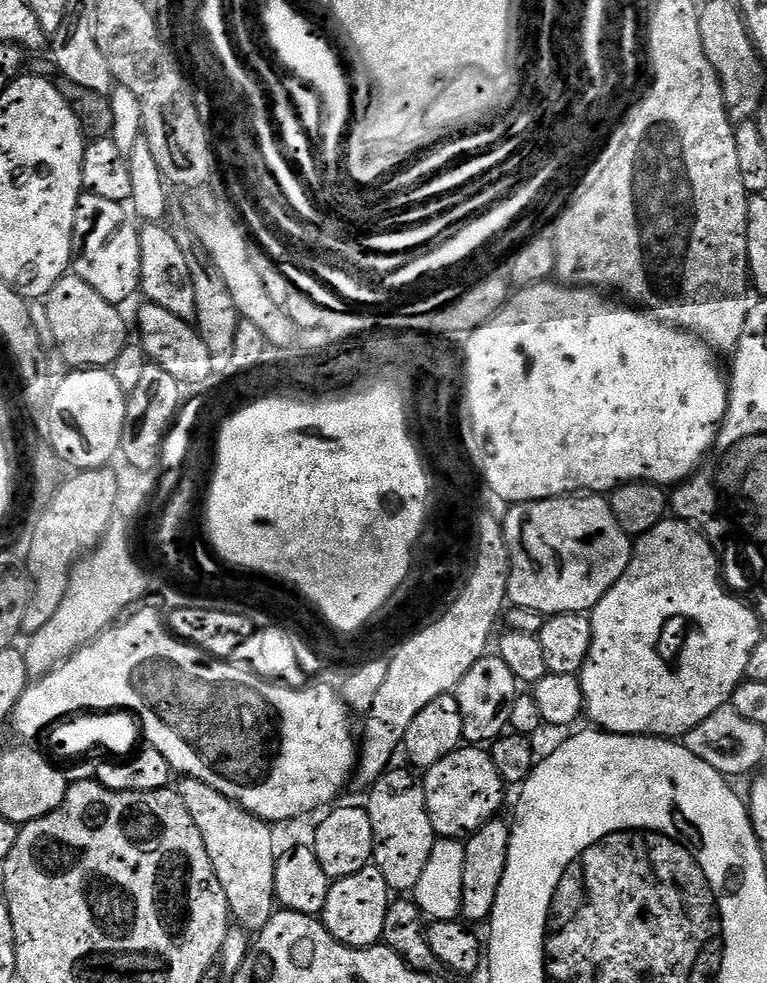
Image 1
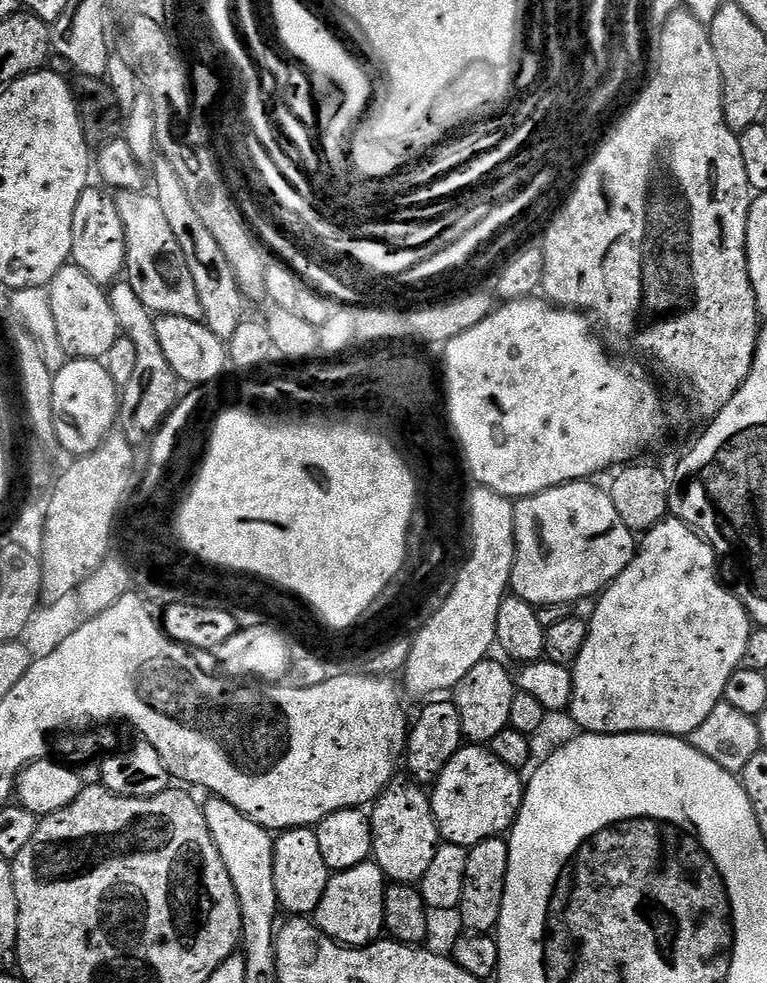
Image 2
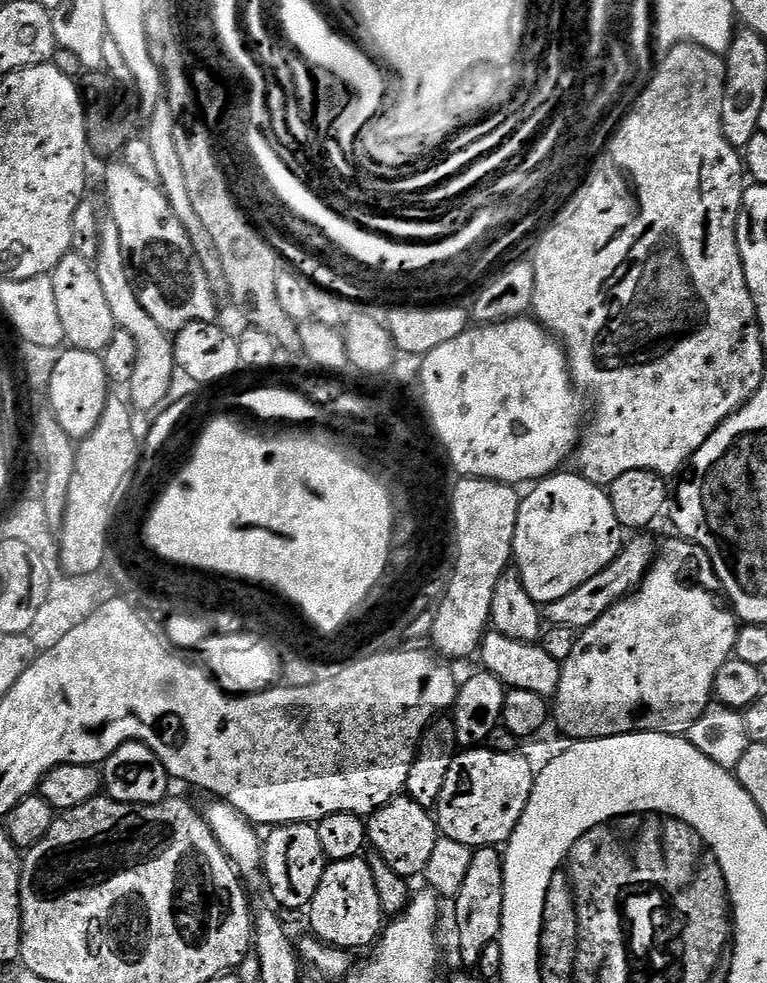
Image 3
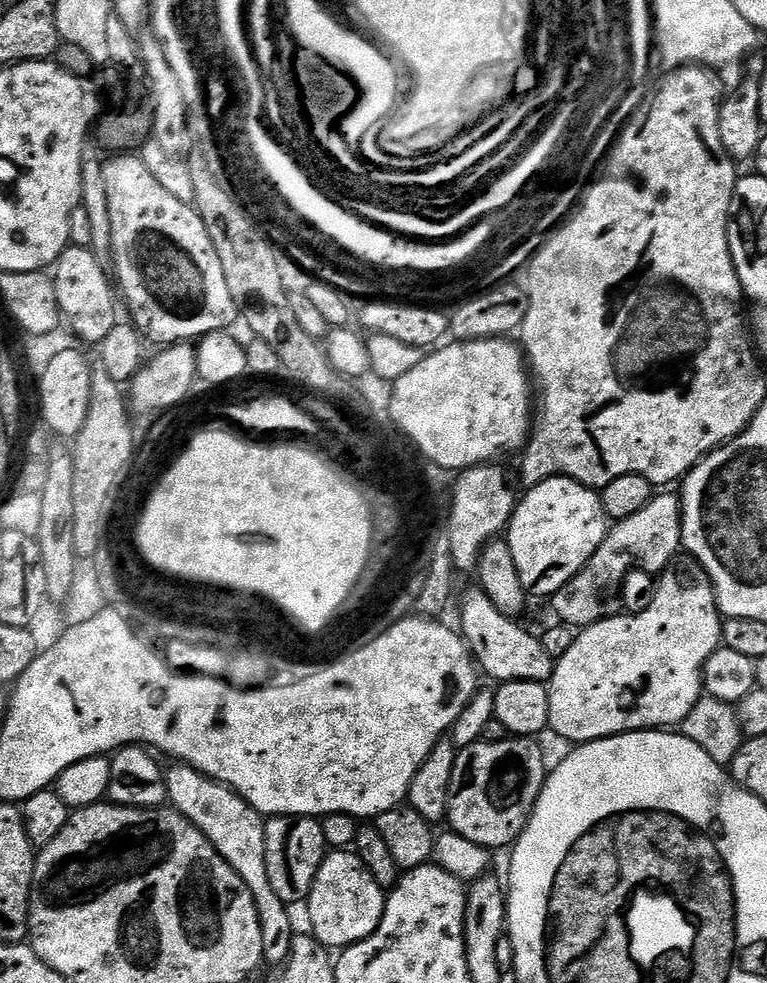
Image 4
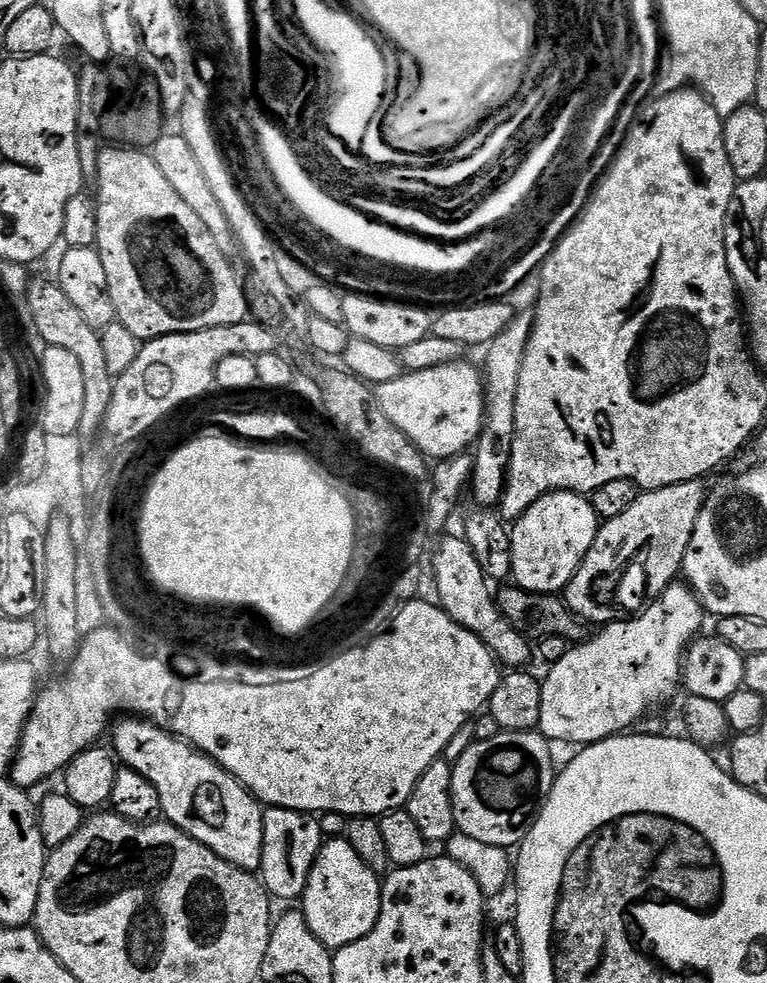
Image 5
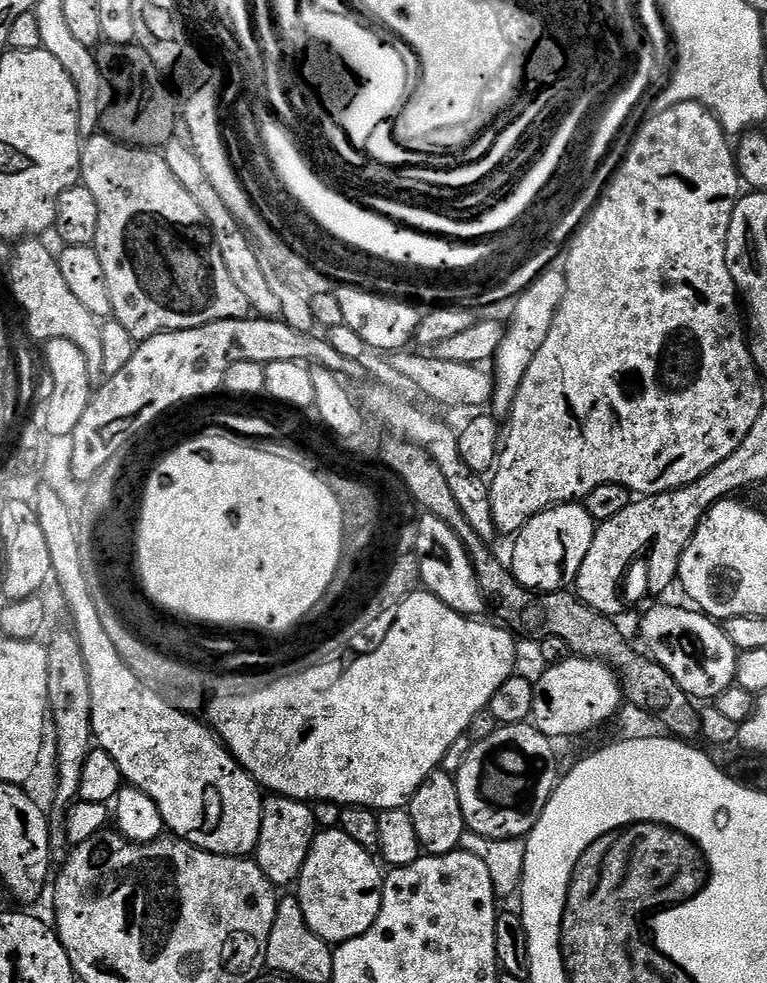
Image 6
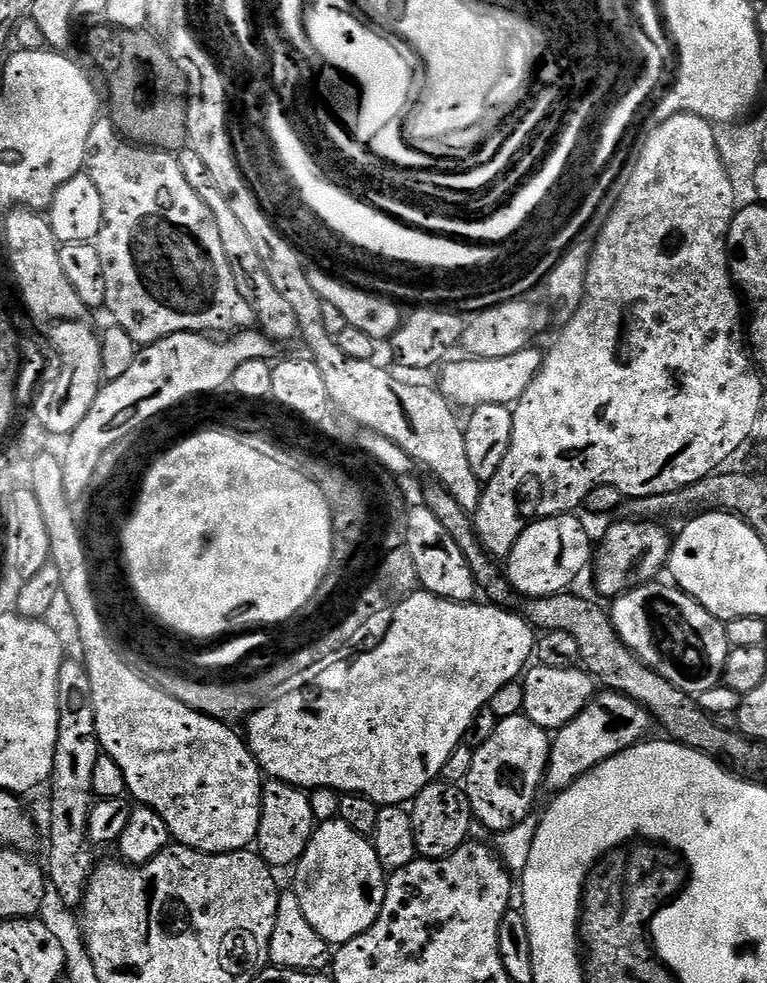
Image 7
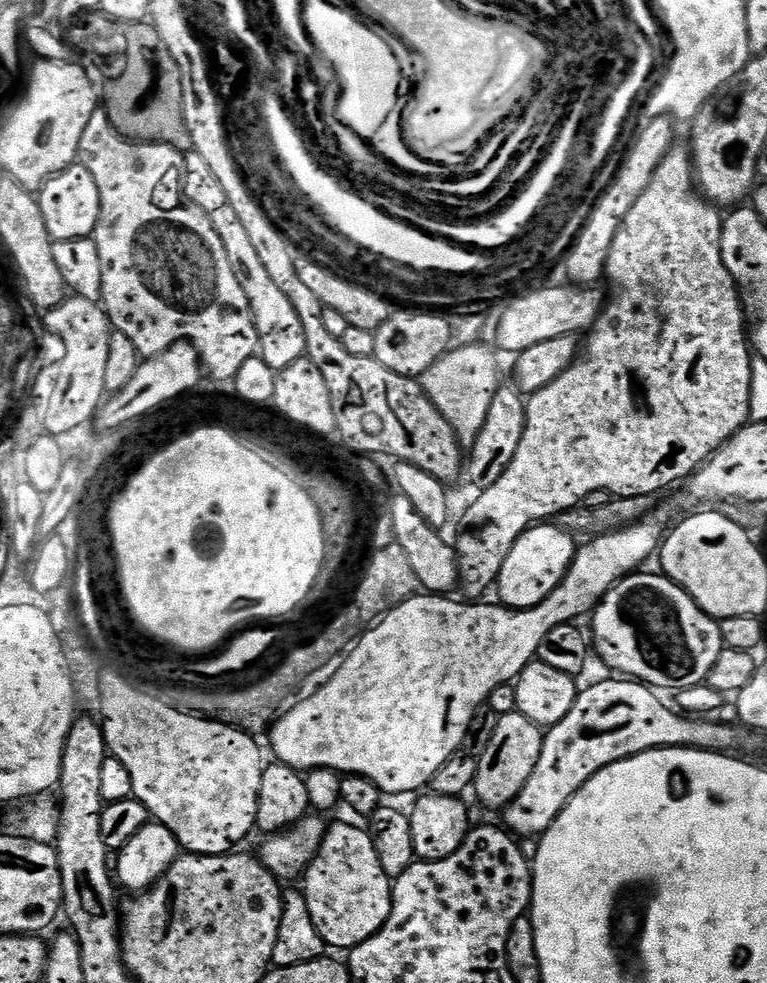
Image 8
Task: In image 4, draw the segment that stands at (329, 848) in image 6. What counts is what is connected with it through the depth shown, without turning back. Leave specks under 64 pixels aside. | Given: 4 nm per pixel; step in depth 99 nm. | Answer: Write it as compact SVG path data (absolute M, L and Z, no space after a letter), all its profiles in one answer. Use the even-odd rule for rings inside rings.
M329 851L314 878L314 886L306 901L308 920L312 923L311 935L315 936L316 941L329 950L343 950L350 947L351 944L362 942L366 938L370 938L370 934L374 934L374 930L378 930L378 926L382 922L385 899L385 889L380 887L374 874L365 870L363 862L356 857L355 851Z

